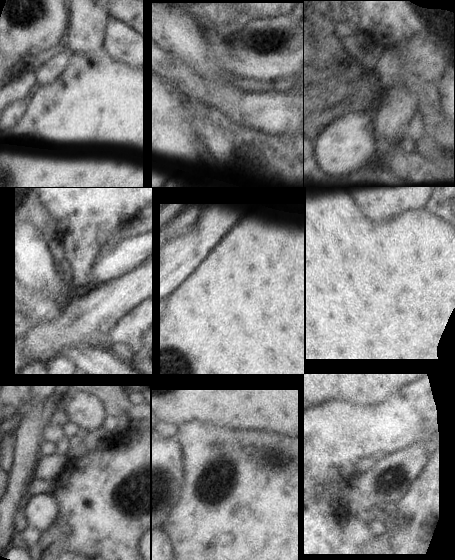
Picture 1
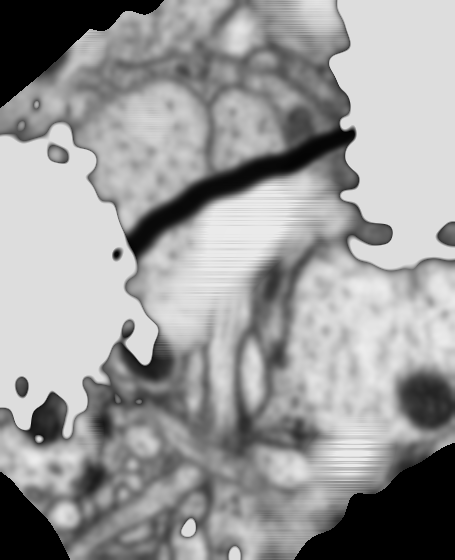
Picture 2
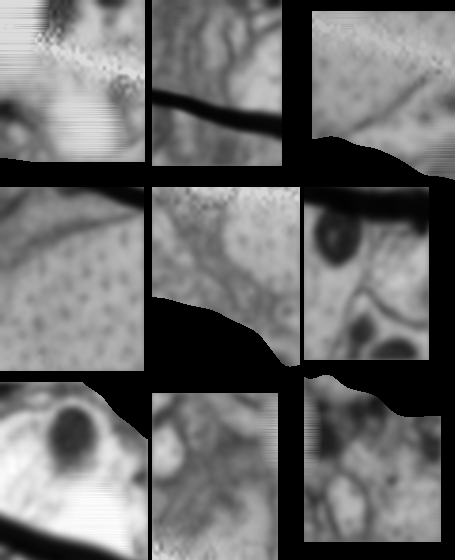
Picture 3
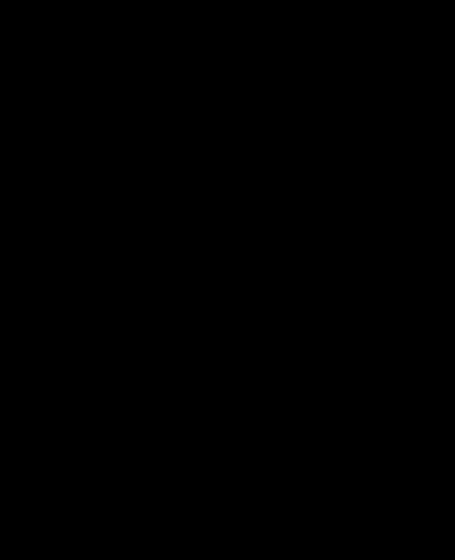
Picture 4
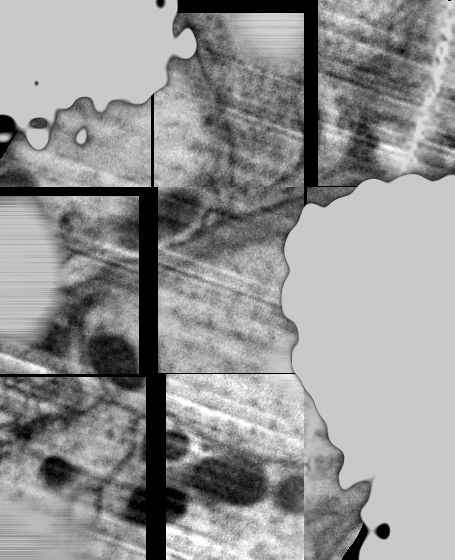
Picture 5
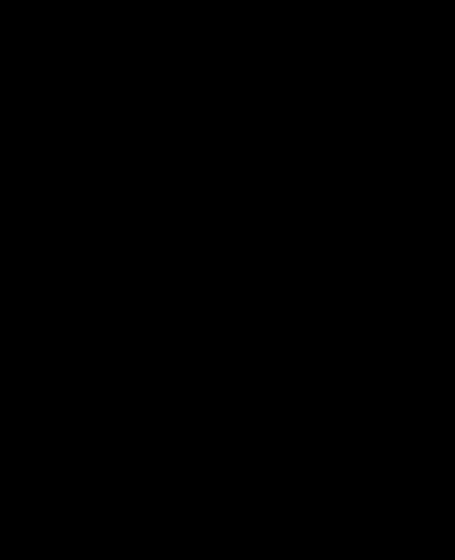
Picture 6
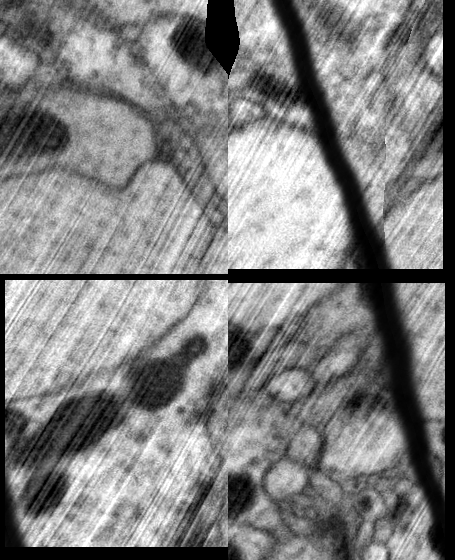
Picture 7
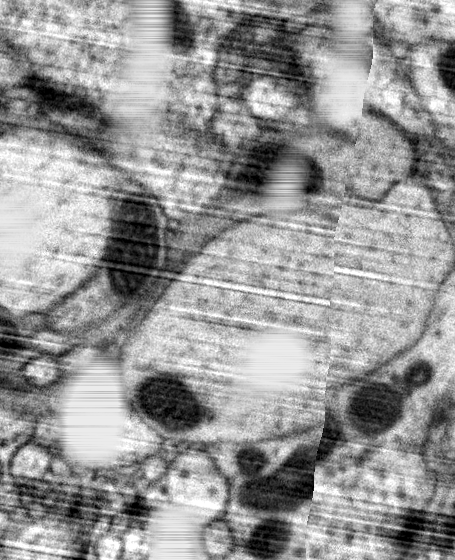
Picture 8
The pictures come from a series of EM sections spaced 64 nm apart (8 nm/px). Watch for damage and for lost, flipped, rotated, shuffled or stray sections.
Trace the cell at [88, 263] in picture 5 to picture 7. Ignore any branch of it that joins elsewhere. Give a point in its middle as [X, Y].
[336, 362]

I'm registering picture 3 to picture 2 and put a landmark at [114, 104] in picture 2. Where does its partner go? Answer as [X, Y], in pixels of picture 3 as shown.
[273, 290]

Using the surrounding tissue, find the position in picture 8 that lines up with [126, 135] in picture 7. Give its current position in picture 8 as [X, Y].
[384, 151]

